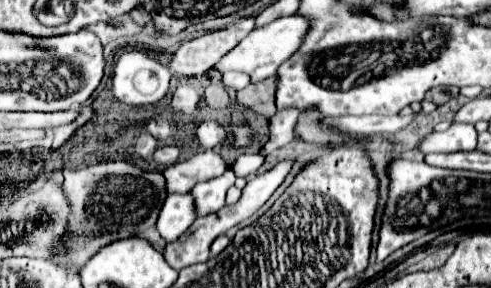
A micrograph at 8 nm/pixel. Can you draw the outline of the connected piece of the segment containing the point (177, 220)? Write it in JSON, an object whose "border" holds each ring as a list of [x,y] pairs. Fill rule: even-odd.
{"border":[[[189,193],[185,195],[167,195],[159,219],[157,231],[167,243],[173,243],[179,235],[187,231],[187,227],[195,221],[195,205]]]}

